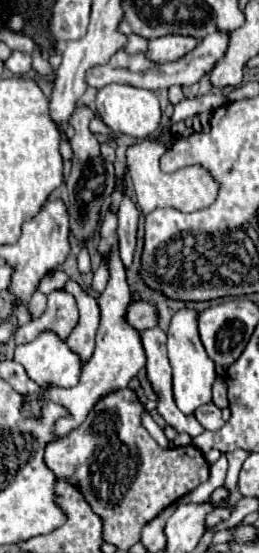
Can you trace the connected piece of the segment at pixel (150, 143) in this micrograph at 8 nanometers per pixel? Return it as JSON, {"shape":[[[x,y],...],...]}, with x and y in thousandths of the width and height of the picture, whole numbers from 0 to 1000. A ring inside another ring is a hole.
{"shape":[[[637,235],[614,250],[568,250],[498,264],[490,271],[490,300],[498,318],[529,347],[529,369],[544,373],[552,387],[575,387],[606,376],[676,376],[691,383],[753,383],[799,376],[830,365],[846,347],[846,329],[807,315],[807,307],[722,307],[691,315],[629,315],[614,304],[614,286],[645,271],[645,260],[668,253],[668,242]]]}

